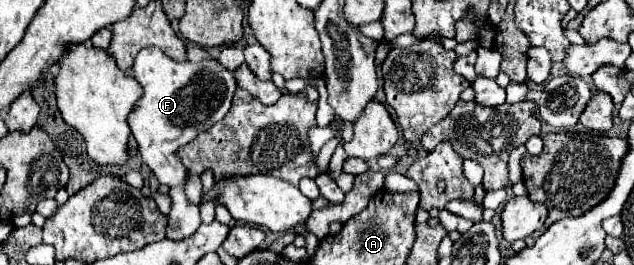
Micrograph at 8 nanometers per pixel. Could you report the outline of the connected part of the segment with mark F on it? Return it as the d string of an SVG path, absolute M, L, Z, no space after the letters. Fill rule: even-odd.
M147 47L139 51L133 65L133 77L143 85L145 95L141 97L135 113L131 113L131 131L139 143L139 153L143 161L153 169L159 183L171 187L173 207L167 215L167 237L183 239L197 231L201 225L199 207L185 199L185 169L177 163L177 149L193 141L199 133L211 129L217 121L225 117L231 107L235 93L235 77L219 61L205 59L201 63L177 63L169 59L161 49Z

